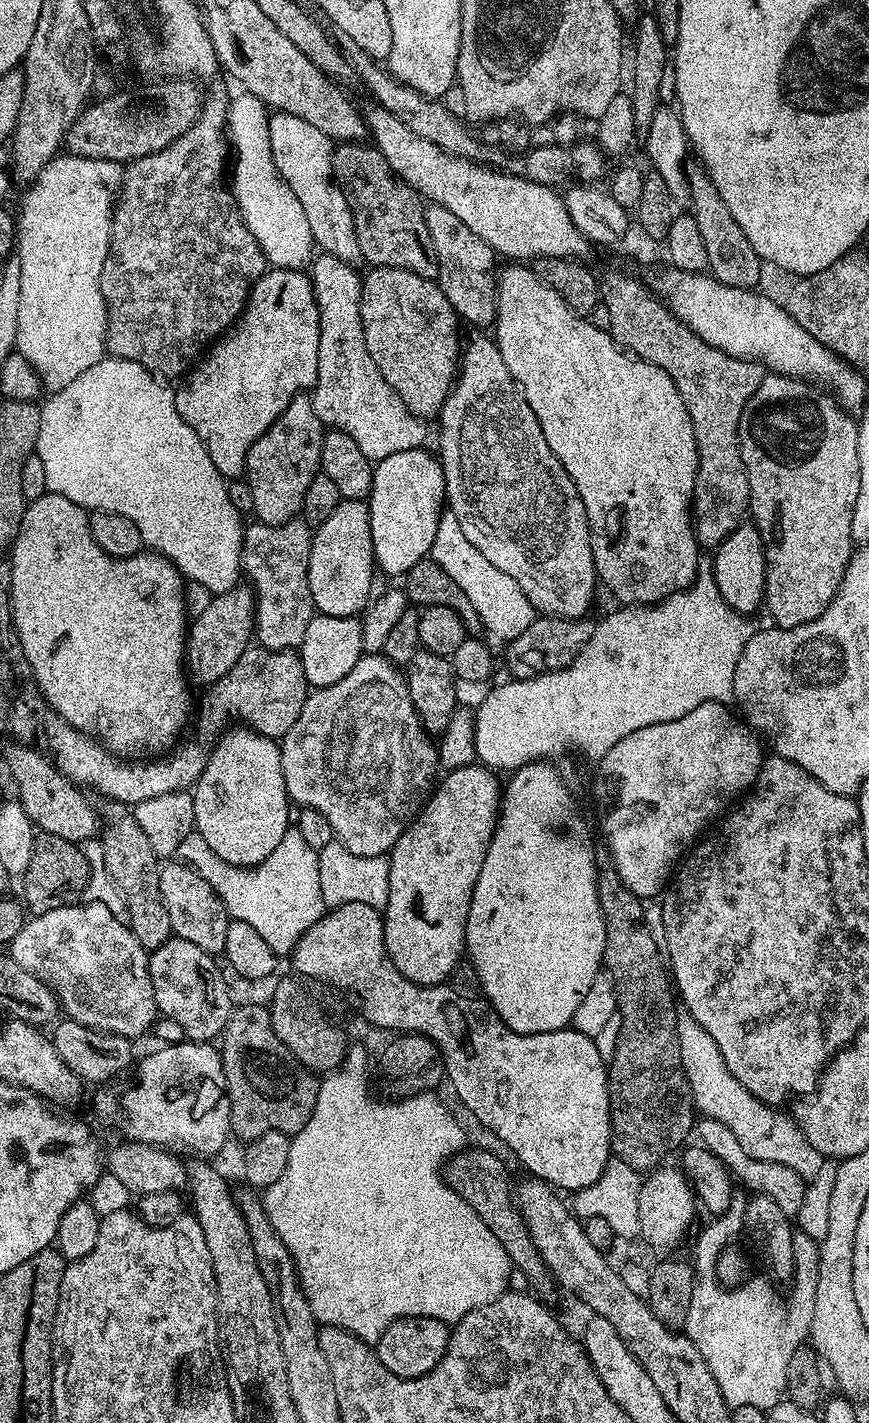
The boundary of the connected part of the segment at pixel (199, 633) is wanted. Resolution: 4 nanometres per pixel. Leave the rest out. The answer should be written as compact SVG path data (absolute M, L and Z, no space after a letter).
M237 586L229 592L213 595L209 600L212 601L197 616L195 613L188 630L186 668L193 685L211 686L230 674L238 658L242 658L254 640L256 594L251 587Z

